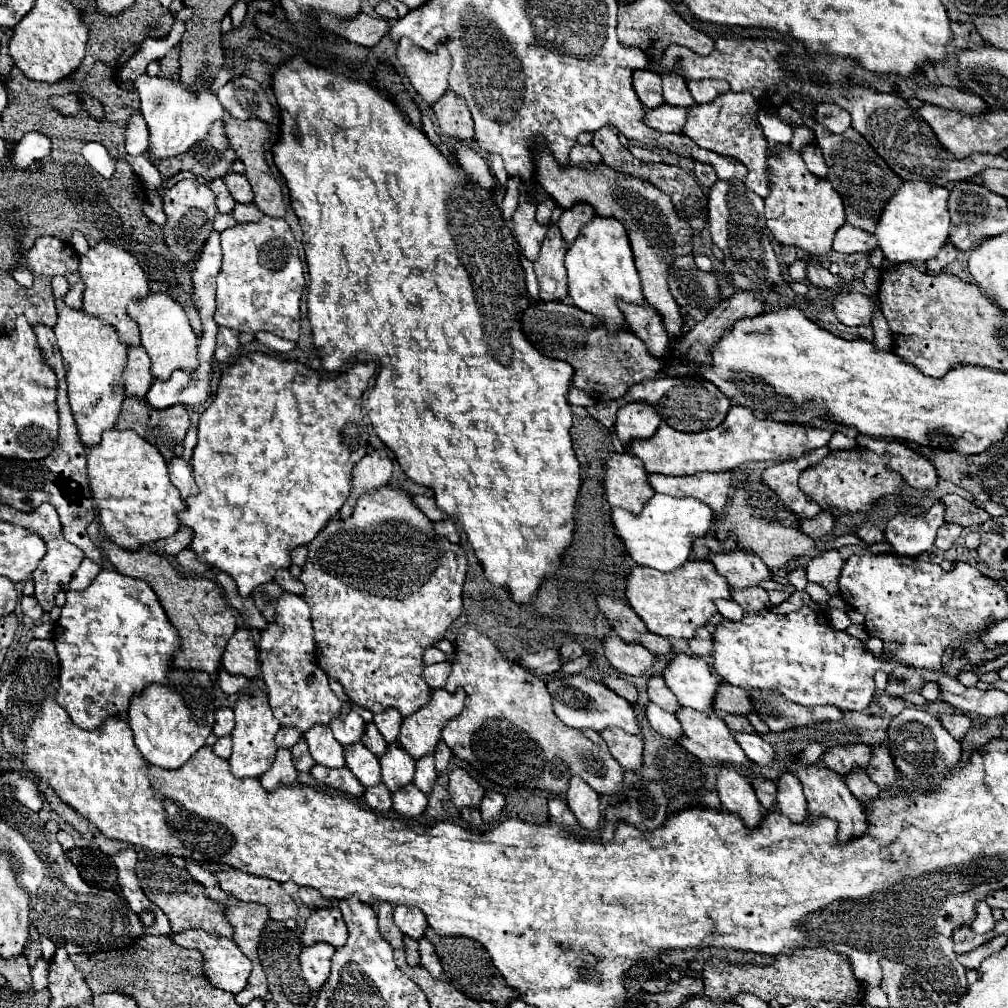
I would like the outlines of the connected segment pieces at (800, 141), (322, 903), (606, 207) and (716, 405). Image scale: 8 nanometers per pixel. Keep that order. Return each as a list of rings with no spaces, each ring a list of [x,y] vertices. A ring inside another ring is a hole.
[[[793,125],[793,139],[791,139],[791,147],[795,149],[795,151],[803,151],[803,147],[807,147],[807,145],[815,145],[817,143],[817,139],[815,139],[815,135],[813,135],[813,131],[809,129],[809,127],[805,127],[805,125]]]
[[[299,889],[299,897],[301,897],[301,901],[309,907],[309,909],[323,909],[323,907],[329,907],[331,903],[329,901],[325,901],[321,895],[319,895],[319,891],[315,891],[315,889]]]
[[[541,143],[537,145],[535,157],[537,157],[537,183],[557,201],[557,205],[561,205],[563,209],[571,209],[577,201],[583,201],[583,203],[589,203],[597,215],[613,217],[623,223],[623,227],[627,229],[635,265],[643,283],[645,299],[661,315],[663,325],[671,335],[673,343],[679,341],[681,331],[685,327],[685,319],[669,291],[667,277],[669,277],[671,263],[667,259],[675,259],[683,253],[691,253],[693,231],[689,223],[677,217],[669,195],[665,195],[663,191],[657,191],[651,183],[643,179],[609,171],[609,167],[605,165],[595,165],[587,169],[561,167],[559,163],[555,163],[553,155]]]
[[[671,377],[671,379],[653,379],[653,381],[631,385],[621,399],[597,403],[597,405],[589,407],[589,413],[597,421],[601,421],[605,427],[613,427],[617,411],[625,403],[649,403],[651,407],[657,409],[663,423],[667,423],[673,429],[685,431],[685,433],[697,433],[697,431],[717,427],[725,419],[725,415],[731,407],[731,401],[711,381],[707,381],[703,377]]]

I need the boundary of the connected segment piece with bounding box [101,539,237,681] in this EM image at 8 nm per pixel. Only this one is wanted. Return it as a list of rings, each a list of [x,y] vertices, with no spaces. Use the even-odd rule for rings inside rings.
[[[103,539],[101,547],[103,547],[103,553],[109,557],[109,561],[115,565],[115,569],[121,575],[139,577],[139,579],[147,581],[153,587],[153,591],[157,593],[165,613],[169,615],[171,623],[175,625],[175,629],[179,631],[179,637],[181,637],[181,649],[177,651],[177,657],[173,661],[175,669],[203,671],[203,673],[209,673],[211,681],[217,681],[225,645],[231,639],[231,635],[237,631],[237,619],[233,615],[231,605],[223,597],[221,589],[209,579],[179,575],[165,557],[153,553],[149,547],[141,547],[137,551],[127,551],[107,539]]]

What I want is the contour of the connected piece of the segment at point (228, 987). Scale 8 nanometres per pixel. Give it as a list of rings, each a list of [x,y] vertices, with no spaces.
[[[187,929],[173,935],[173,941],[181,947],[191,947],[203,953],[205,975],[217,989],[233,995],[245,989],[251,973],[251,961],[241,953],[233,939],[211,937],[203,929]]]

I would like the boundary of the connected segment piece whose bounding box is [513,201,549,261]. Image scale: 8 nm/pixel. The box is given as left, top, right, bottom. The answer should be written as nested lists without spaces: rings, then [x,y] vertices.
[[[525,201],[517,207],[515,211],[515,217],[513,217],[513,235],[517,239],[517,243],[521,245],[523,249],[523,255],[529,259],[529,261],[535,261],[537,255],[539,255],[539,249],[541,249],[541,243],[549,231],[547,225],[539,225],[535,221],[535,203],[531,201]]]

